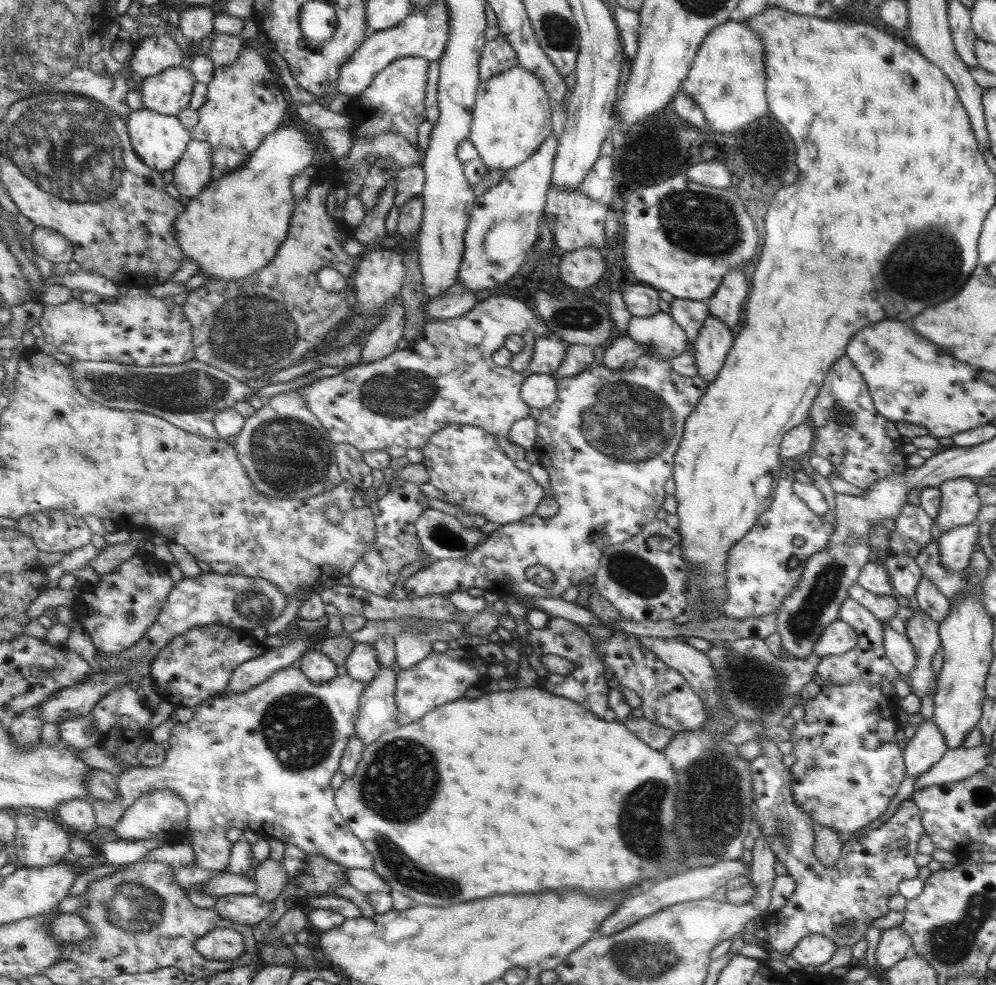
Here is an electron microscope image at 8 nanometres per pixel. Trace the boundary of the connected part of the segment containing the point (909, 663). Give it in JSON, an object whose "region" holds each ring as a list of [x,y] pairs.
{"region":[[[882,628],[882,644],[885,659],[891,667],[904,677],[909,676],[915,663],[913,646],[903,634],[895,632],[892,628]]]}

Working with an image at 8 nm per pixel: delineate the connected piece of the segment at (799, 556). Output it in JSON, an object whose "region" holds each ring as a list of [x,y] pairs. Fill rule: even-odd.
{"region":[[[782,466],[776,476],[771,503],[757,516],[754,527],[738,540],[727,553],[726,599],[723,615],[741,620],[747,617],[765,616],[781,606],[782,599],[794,588],[805,560],[827,545],[832,524],[824,523],[803,504],[793,492],[790,467]],[[793,537],[803,539],[802,546],[793,546]],[[790,558],[797,560],[795,568],[789,568]]]}

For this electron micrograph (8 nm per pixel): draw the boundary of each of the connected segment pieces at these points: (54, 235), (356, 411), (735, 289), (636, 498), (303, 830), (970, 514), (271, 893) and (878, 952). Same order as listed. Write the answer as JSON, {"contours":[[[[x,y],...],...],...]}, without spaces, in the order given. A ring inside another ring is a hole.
{"contours":[[[[49,227],[33,230],[33,245],[37,255],[51,262],[71,262],[75,259],[74,244],[63,233]]],[[[511,294],[493,296],[479,301],[475,308],[460,316],[443,321],[431,321],[420,335],[408,341],[403,349],[371,363],[356,364],[334,376],[321,377],[297,392],[307,402],[315,416],[330,434],[331,442],[349,443],[360,451],[383,450],[394,444],[407,448],[425,448],[434,433],[454,424],[470,424],[486,429],[497,437],[503,451],[513,460],[525,459],[526,448],[511,441],[511,428],[519,420],[531,416],[530,406],[522,397],[525,379],[511,367],[495,364],[494,354],[505,346],[509,335],[533,332],[538,338],[549,338],[551,329],[531,306]]],[[[745,264],[727,271],[727,274],[723,275],[722,284],[715,290],[714,294],[702,301],[709,308],[711,316],[719,318],[727,327],[733,327],[739,321],[739,310],[741,310],[741,304],[747,298],[747,278],[745,273],[749,272],[748,268],[745,268]]],[[[653,354],[640,356],[636,361],[635,367],[630,370],[623,370],[622,367],[619,369],[611,369],[606,368],[603,364],[597,364],[589,366],[587,370],[584,370],[577,376],[557,378],[557,380],[558,399],[550,407],[541,410],[538,418],[537,440],[533,447],[533,450],[538,456],[538,463],[540,463],[549,474],[550,488],[555,492],[555,499],[559,504],[559,512],[557,515],[551,516],[550,518],[533,515],[513,524],[505,524],[493,531],[485,538],[485,541],[467,557],[457,560],[434,560],[431,564],[427,565],[427,567],[420,569],[407,578],[405,584],[403,584],[405,593],[413,593],[414,597],[423,597],[433,594],[446,595],[451,592],[465,591],[468,588],[478,588],[483,591],[488,590],[494,592],[499,598],[507,598],[519,594],[527,594],[531,597],[539,596],[544,598],[544,596],[546,596],[546,598],[561,598],[563,593],[567,592],[570,586],[580,586],[584,583],[586,578],[597,574],[597,571],[601,568],[600,563],[604,559],[607,547],[628,542],[628,540],[640,534],[651,522],[657,520],[657,512],[662,512],[661,508],[663,502],[665,502],[665,482],[667,482],[667,478],[674,476],[676,452],[679,450],[679,446],[684,439],[687,418],[689,418],[691,411],[697,406],[701,396],[705,394],[709,382],[697,375],[692,377],[683,376],[683,374],[679,374],[679,372],[673,368],[669,360],[655,357]],[[533,565],[549,567],[551,571],[555,572],[556,584],[549,589],[542,589],[533,582],[530,582],[526,578],[526,572],[527,569],[531,568]]],[[[287,667],[281,668],[281,670],[278,670],[265,682],[258,684],[257,687],[253,687],[251,690],[247,690],[247,692],[232,692],[231,690],[226,690],[213,699],[198,704],[193,707],[194,715],[189,722],[179,722],[173,725],[171,736],[166,738],[170,743],[170,747],[166,751],[165,760],[160,765],[155,767],[131,767],[123,771],[116,778],[117,785],[119,785],[119,792],[121,792],[119,801],[113,803],[97,800],[92,804],[95,816],[97,817],[97,823],[99,823],[99,826],[108,827],[110,829],[115,828],[115,826],[121,822],[125,811],[133,805],[138,798],[142,795],[146,795],[149,791],[167,787],[177,791],[190,808],[188,831],[192,836],[191,843],[193,845],[193,850],[195,850],[195,860],[197,860],[197,865],[201,866],[201,868],[205,868],[205,870],[225,871],[230,866],[233,843],[230,841],[230,837],[227,836],[227,834],[230,828],[237,827],[243,830],[252,830],[263,838],[268,836],[276,838],[284,843],[285,846],[287,844],[295,844],[295,846],[303,848],[308,855],[325,854],[331,862],[341,864],[341,866],[345,866],[345,868],[367,868],[375,870],[375,858],[373,854],[368,852],[363,841],[359,840],[358,836],[355,836],[355,833],[347,824],[345,817],[342,815],[336,803],[336,791],[333,790],[333,786],[331,786],[335,772],[341,768],[342,760],[346,754],[346,748],[349,746],[351,737],[356,733],[357,720],[360,713],[359,704],[362,704],[362,696],[367,690],[367,685],[368,683],[364,683],[363,680],[355,680],[355,677],[349,676],[348,674],[337,675],[331,682],[325,684],[315,684],[301,668]]],[[[969,478],[944,480],[938,486],[940,501],[934,521],[940,532],[976,521],[980,500],[976,485]]],[[[267,858],[254,867],[251,875],[257,882],[257,896],[273,904],[289,883],[290,874],[284,864]]],[[[895,926],[883,929],[873,951],[877,967],[891,968],[899,959],[910,954],[910,948],[911,940],[901,928]]]]}

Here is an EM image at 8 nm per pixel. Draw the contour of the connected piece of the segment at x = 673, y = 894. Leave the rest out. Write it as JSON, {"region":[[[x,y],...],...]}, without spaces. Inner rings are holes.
{"region":[[[740,858],[735,860],[721,860],[709,866],[693,867],[683,874],[671,876],[671,878],[663,878],[659,882],[655,882],[649,890],[642,890],[639,896],[631,896],[623,903],[619,903],[619,910],[611,915],[609,919],[603,921],[601,932],[598,936],[611,936],[612,933],[621,932],[638,923],[639,920],[646,919],[647,916],[654,915],[656,912],[662,911],[663,908],[673,906],[674,904],[686,903],[691,900],[709,899],[713,897],[713,892],[723,886],[728,880],[734,879],[735,876],[746,876],[750,869],[748,865],[743,864]]]}

